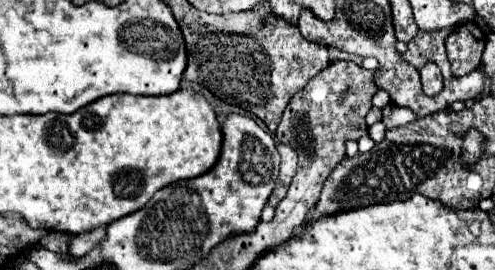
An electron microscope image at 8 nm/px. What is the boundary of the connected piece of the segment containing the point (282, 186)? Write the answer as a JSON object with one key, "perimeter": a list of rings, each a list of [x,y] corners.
{"perimeter":[[[278,145],[278,151],[282,155],[282,165],[280,165],[280,177],[278,177],[274,195],[268,201],[272,207],[276,207],[282,201],[282,197],[288,191],[288,185],[290,185],[292,177],[296,175],[296,169],[298,169],[298,155],[290,145]]]}

